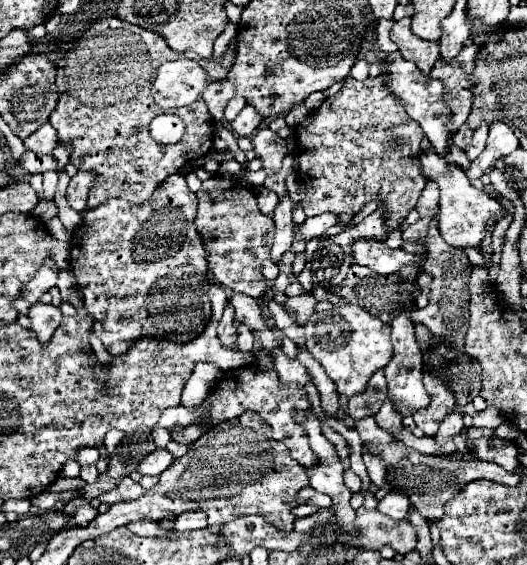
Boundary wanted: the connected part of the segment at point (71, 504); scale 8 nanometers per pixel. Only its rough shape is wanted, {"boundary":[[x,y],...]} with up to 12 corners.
{"boundary":[[73,498],[63,512],[71,526],[87,526],[99,512],[85,498]]}

